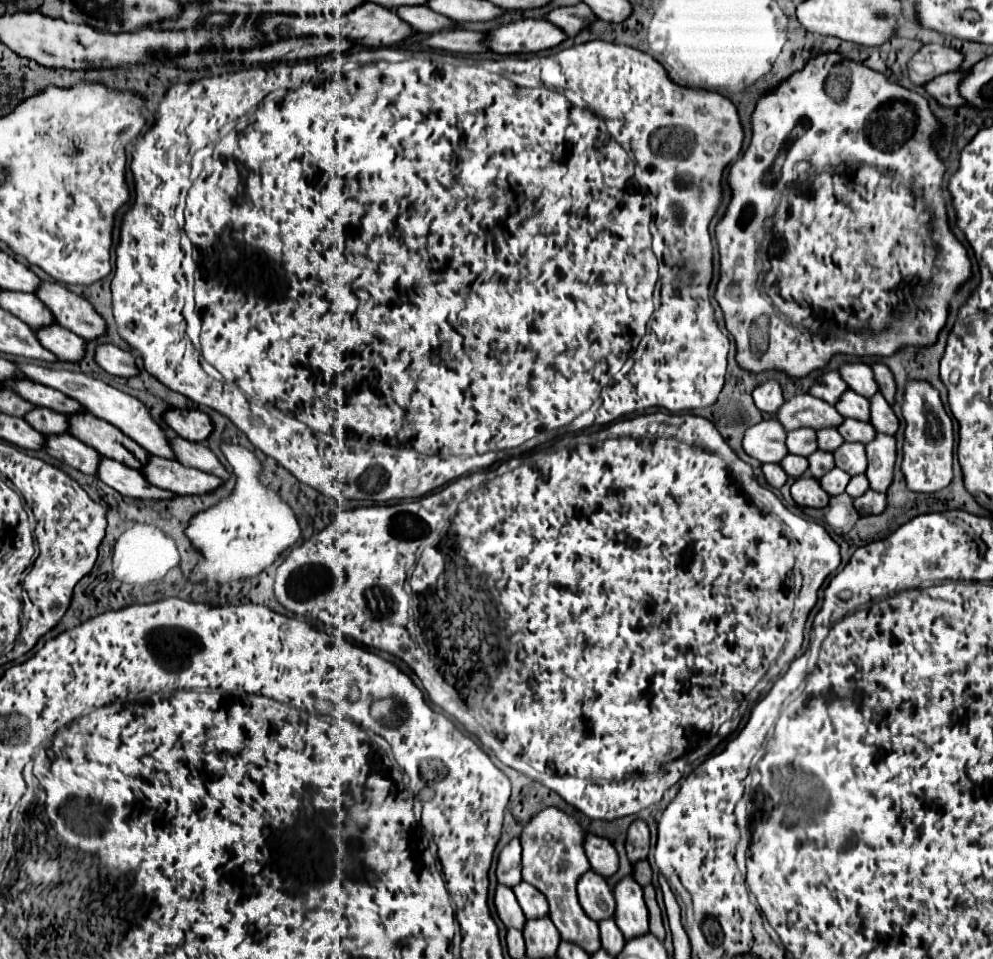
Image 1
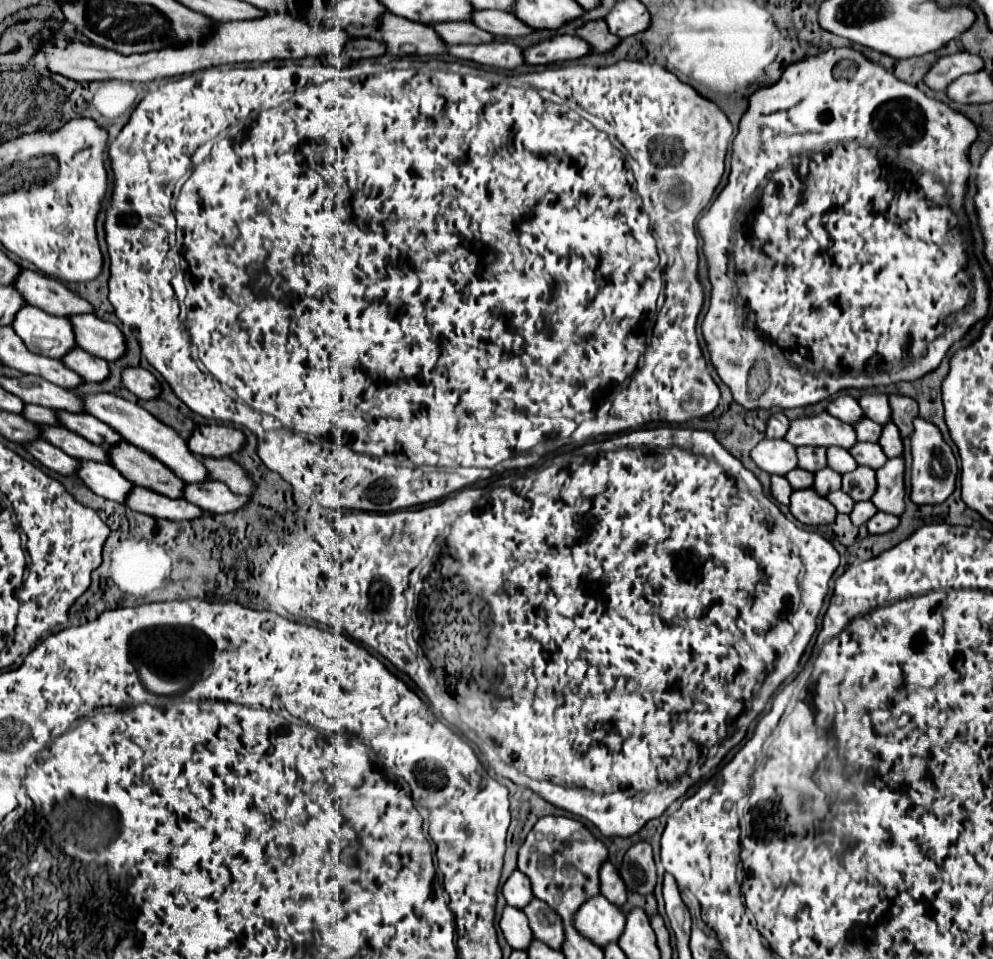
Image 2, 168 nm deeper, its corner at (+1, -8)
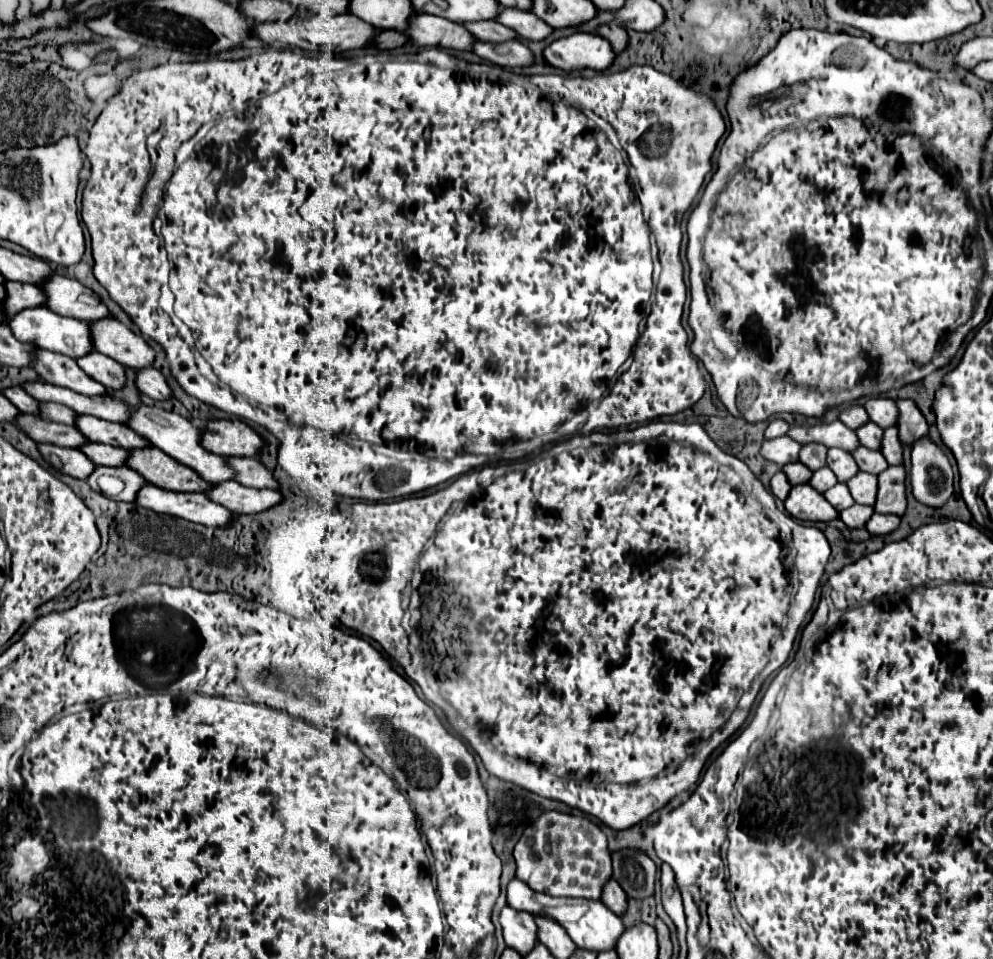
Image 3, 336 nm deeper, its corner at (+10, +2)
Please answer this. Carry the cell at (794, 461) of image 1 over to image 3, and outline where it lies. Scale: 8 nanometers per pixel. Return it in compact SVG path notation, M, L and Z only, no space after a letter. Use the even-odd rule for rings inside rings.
M800 461L784 465L784 469L782 469L782 471L786 473L786 477L788 477L788 481L790 481L792 485L800 485L800 483L808 483L808 479L812 477L812 471L810 471L810 469L806 467L806 465L802 465Z

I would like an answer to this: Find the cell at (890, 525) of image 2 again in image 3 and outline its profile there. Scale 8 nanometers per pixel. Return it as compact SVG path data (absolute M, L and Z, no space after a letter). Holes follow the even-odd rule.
M874 513L868 523L866 529L872 535L886 535L890 531L894 531L900 525L900 517L898 515L882 515L882 513Z

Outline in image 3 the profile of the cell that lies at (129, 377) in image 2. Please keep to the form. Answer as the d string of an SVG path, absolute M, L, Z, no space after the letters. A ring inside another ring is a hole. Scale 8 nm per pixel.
M144 367L136 373L136 387L140 393L152 397L152 399L168 399L172 393L170 393L170 387L166 385L166 379L164 375L154 369L154 367Z

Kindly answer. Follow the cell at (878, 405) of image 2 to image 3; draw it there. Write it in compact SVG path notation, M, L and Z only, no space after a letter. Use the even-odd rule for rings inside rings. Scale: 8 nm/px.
M870 397L864 403L866 413L870 415L870 421L880 425L882 429L896 425L896 403L886 397Z

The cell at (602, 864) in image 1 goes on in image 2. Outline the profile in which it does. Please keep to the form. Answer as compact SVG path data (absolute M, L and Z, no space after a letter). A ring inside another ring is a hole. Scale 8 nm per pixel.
M603 863L601 867L601 895L605 895L605 899L609 899L613 905L621 907L627 901L627 889L625 883L619 875L619 871L615 869L613 863Z

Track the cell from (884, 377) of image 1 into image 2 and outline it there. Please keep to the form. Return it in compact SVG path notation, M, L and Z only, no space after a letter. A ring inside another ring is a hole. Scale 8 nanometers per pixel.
M891 395L889 403L893 409L893 423L899 427L901 437L909 437L913 433L913 421L919 417L919 407L915 399Z

